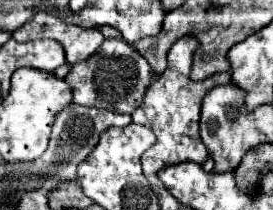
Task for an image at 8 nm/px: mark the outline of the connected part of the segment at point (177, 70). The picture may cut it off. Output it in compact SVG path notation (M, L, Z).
M187 34L183 38L179 38L169 54L167 54L167 68L165 72L155 78L153 86L149 86L143 106L137 108L133 112L133 120L137 124L147 124L151 126L153 134L155 134L155 144L141 156L141 164L143 164L143 174L147 176L147 180L151 182L153 190L157 192L157 172L169 164L177 164L177 162L205 162L209 158L205 144L199 138L199 110L201 110L201 98L209 92L209 88L217 86L217 84L229 84L229 72L219 72L213 74L205 80L191 80L189 72L193 66L193 54L199 48L199 42L193 34Z

